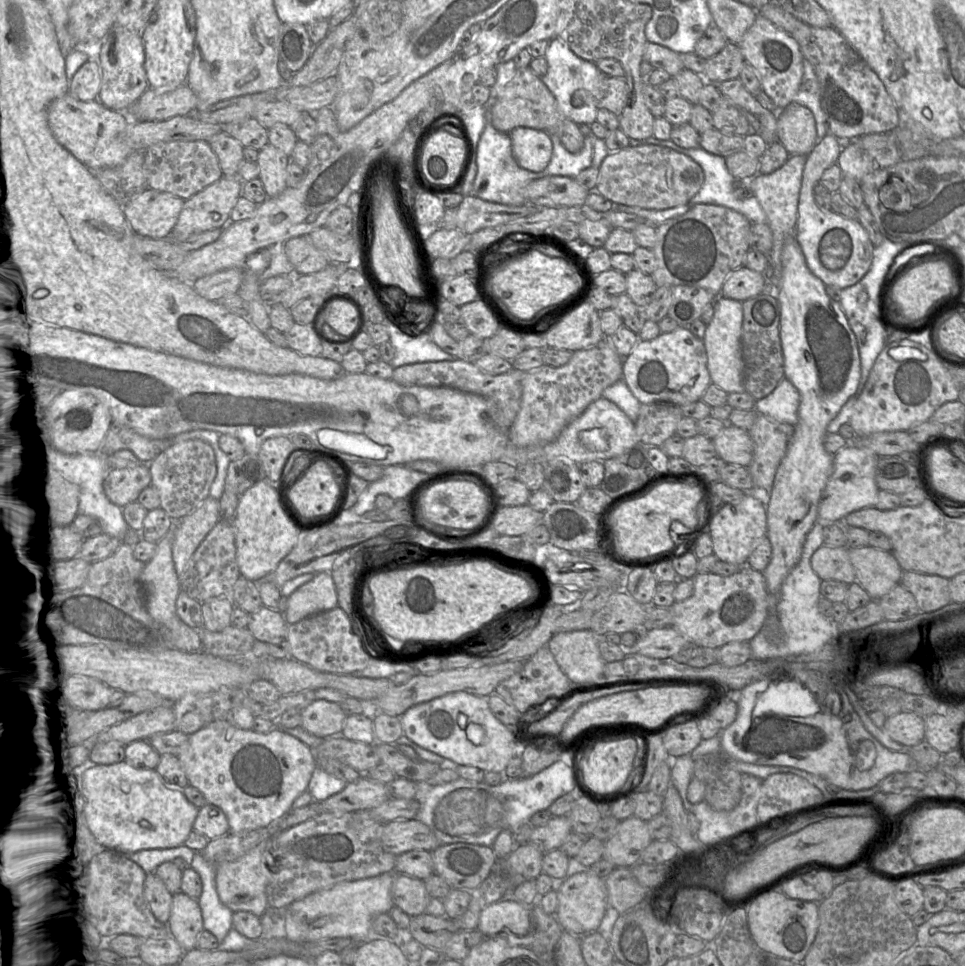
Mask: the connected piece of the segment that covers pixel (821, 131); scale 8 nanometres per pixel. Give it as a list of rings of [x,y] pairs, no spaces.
[[[806,59],[803,61],[803,76],[800,88],[793,103],[805,106],[813,113],[818,141],[829,134],[825,114],[820,105],[818,79],[813,66]]]

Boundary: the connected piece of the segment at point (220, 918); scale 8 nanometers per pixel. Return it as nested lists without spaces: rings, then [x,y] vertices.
[[[196,852],[191,867],[200,875],[202,893],[198,903],[202,912],[204,930],[213,934],[221,943],[228,932],[233,928],[233,911],[219,899],[216,891],[216,866],[210,864]]]

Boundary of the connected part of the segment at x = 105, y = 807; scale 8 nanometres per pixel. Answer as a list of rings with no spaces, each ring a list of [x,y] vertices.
[[[125,760],[115,764],[95,764],[82,779],[87,793],[85,816],[88,824],[104,848],[123,854],[145,849],[174,848],[184,844],[193,830],[199,808],[193,805],[183,791],[166,785],[156,769],[138,768]]]

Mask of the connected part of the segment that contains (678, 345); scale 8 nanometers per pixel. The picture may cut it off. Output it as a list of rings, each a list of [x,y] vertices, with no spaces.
[[[680,326],[672,332],[661,333],[653,340],[639,340],[632,352],[623,359],[623,380],[641,404],[671,403],[682,406],[702,400],[703,394],[712,383],[704,341],[696,337],[688,327]]]

